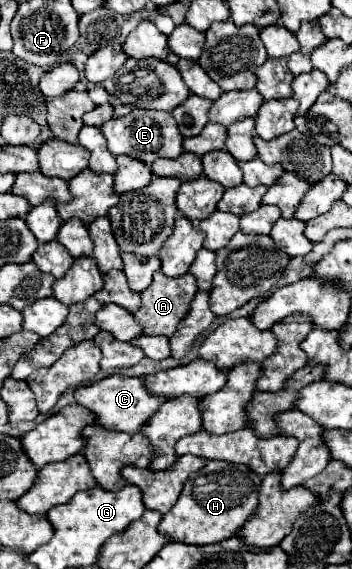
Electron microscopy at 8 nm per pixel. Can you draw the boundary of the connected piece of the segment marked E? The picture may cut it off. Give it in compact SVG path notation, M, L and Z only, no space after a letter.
M134 109L132 113L124 115L124 117L112 117L108 123L104 123L100 127L100 131L106 137L108 149L112 155L128 155L128 157L140 159L146 165L152 165L152 161L156 157L176 159L182 153L184 137L180 135L172 113Z

